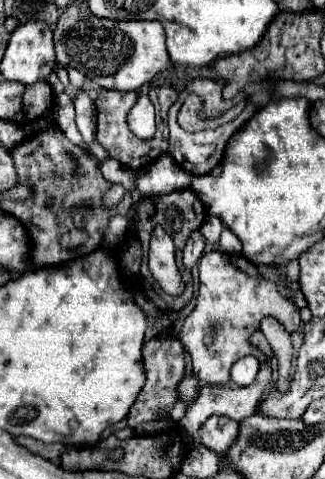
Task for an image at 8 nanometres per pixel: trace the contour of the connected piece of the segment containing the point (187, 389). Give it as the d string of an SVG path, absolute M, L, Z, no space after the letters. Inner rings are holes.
M183 379L179 383L179 399L187 405L197 397L197 391L199 391L199 385L195 379Z

